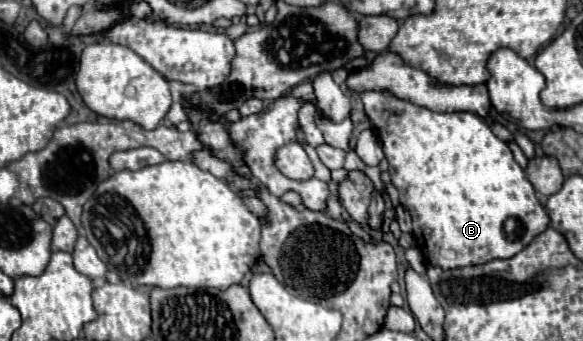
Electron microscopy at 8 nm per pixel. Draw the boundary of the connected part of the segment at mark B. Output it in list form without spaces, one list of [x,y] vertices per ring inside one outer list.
[[[366,91],[360,95],[362,97],[362,103],[364,103],[364,111],[372,123],[372,129],[378,133],[378,137],[382,139],[382,145],[384,145],[384,155],[390,163],[388,167],[388,173],[392,177],[392,185],[396,187],[398,191],[398,199],[400,203],[410,211],[412,215],[412,225],[414,225],[414,243],[418,245],[418,249],[424,253],[426,261],[430,265],[438,265],[442,269],[456,269],[456,267],[468,267],[468,265],[482,265],[482,263],[488,263],[492,259],[508,259],[512,257],[514,253],[522,251],[536,235],[540,235],[548,225],[550,225],[550,217],[548,213],[544,211],[544,207],[538,203],[538,197],[536,197],[536,191],[534,187],[530,185],[530,181],[526,179],[526,173],[520,169],[520,165],[514,161],[512,157],[512,151],[508,147],[508,143],[500,141],[490,125],[480,119],[478,115],[474,113],[436,113],[436,111],[430,111],[426,107],[418,107],[414,103],[408,103],[408,101],[402,101],[390,93],[374,93],[374,91]]]

